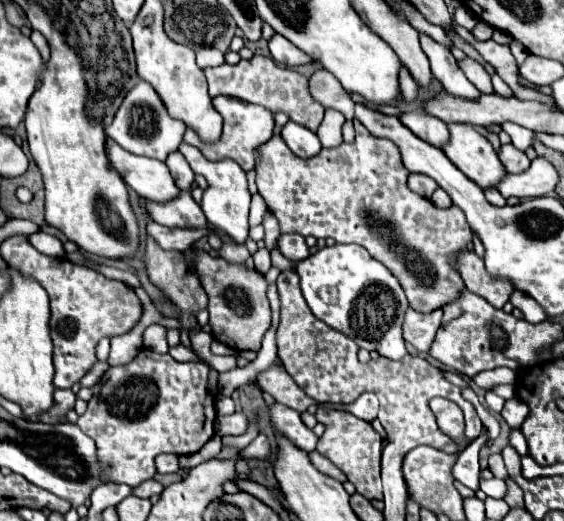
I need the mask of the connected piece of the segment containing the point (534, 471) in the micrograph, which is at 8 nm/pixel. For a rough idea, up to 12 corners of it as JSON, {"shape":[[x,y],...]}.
{"shape":[[530,454],[522,456],[522,474],[526,478],[542,476],[542,466]]}

